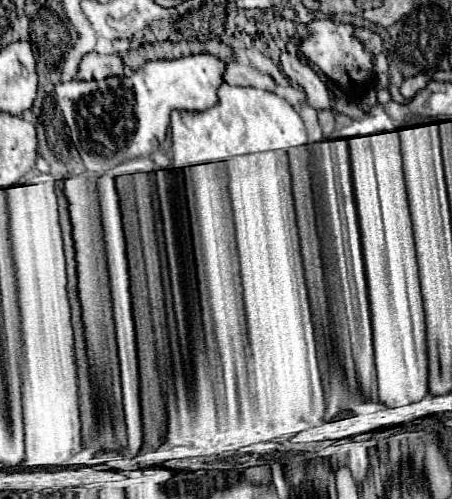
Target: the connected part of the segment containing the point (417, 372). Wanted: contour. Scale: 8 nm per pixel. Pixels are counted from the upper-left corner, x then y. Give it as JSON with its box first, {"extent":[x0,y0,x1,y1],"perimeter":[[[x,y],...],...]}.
{"extent":[349,133,427,407],"perimeter":[[[377,133],[349,139],[353,193],[359,217],[361,247],[365,261],[365,277],[371,305],[375,363],[379,377],[379,401],[387,407],[409,405],[421,401],[427,389],[425,361],[417,359],[417,343],[413,335],[413,313],[409,293],[419,291],[419,271],[415,259],[413,227],[407,203],[407,189],[401,163],[399,133]]]}

